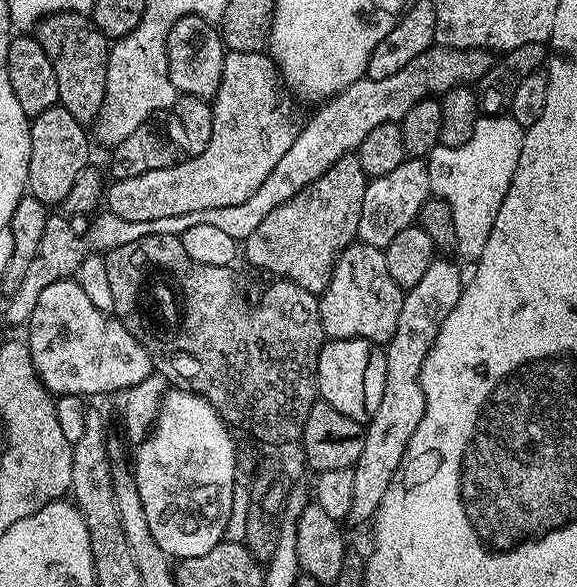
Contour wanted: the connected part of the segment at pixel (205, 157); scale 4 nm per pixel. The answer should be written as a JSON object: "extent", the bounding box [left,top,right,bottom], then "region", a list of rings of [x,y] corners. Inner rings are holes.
{"extent":[106,51,294,222],"region":[[[228,51],[222,65],[222,81],[218,85],[212,105],[212,136],[210,145],[202,153],[177,161],[166,169],[150,169],[150,173],[138,173],[138,177],[112,179],[106,187],[106,207],[122,221],[154,222],[162,217],[178,217],[180,214],[199,210],[222,209],[230,205],[242,205],[274,173],[278,161],[286,157],[294,138],[292,119],[280,108],[282,80],[271,55],[264,51]]]}

